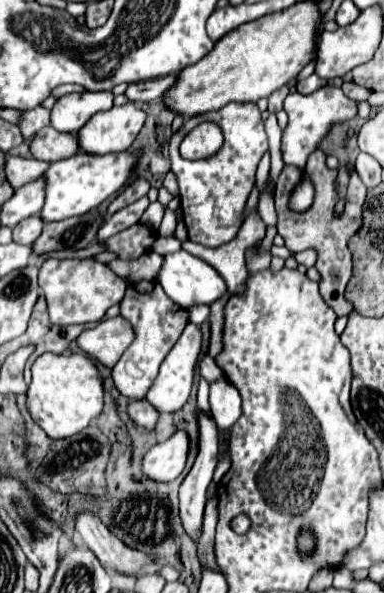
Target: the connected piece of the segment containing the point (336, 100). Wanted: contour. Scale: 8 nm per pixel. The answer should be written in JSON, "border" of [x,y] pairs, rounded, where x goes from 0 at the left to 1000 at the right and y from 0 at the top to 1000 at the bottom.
{"border":[[[841,145],[836,152],[799,162],[763,155],[742,165],[737,182],[753,196],[753,206],[732,233],[732,263],[742,277],[794,277],[805,260],[831,250],[836,236],[846,236],[846,229],[862,223],[872,209],[893,209],[930,196],[930,172],[909,169],[888,155],[888,148],[872,148],[872,145]]]}

